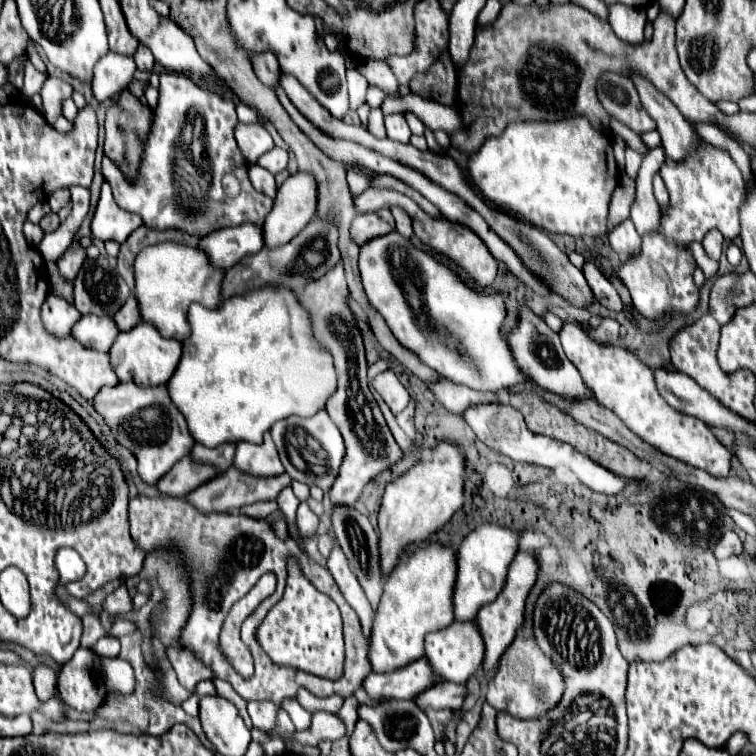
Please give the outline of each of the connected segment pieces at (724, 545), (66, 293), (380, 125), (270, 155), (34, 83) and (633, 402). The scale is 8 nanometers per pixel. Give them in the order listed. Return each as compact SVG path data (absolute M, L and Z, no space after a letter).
M726 532L720 542L716 544L716 550L714 550L716 558L730 558L730 556L740 556L744 554L744 544L740 540L740 536L736 532Z
M54 262L48 264L48 274L50 274L50 294L58 294L58 296L62 296L68 304L72 304L72 284L66 282L66 280L60 280Z
M372 108L370 118L368 118L368 130L376 136L376 138L386 138L386 128L384 128L384 116L380 108Z
M272 148L268 150L266 154L260 156L258 164L266 170L270 170L272 174L278 174L282 170L286 170L286 164L288 164L288 152L282 150L282 148Z
M30 62L26 64L26 70L24 70L24 72L26 72L26 74L24 74L22 94L24 94L26 98L32 98L34 94L40 92L40 88L42 88L42 84L44 84L44 80L46 80L46 74L38 72Z
M564 322L560 340L568 360L578 368L584 384L594 392L596 400L618 414L632 432L642 436L642 440L646 440L648 444L658 446L662 452L680 460L688 460L688 464L694 464L696 468L702 468L712 476L728 476L728 462L732 456L730 450L720 444L720 440L702 420L670 408L670 404L658 392L654 370L648 364L638 360L628 350L608 348L592 342L584 334L584 330L572 322Z

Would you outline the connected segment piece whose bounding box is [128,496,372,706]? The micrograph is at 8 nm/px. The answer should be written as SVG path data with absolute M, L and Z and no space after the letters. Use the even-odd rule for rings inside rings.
M136 496L130 500L128 514L130 514L132 540L144 552L154 552L154 550L172 552L174 556L180 558L180 562L188 570L192 608L190 608L184 628L180 630L178 646L184 650L190 650L198 660L202 660L208 668L212 668L212 672L218 678L230 682L232 688L244 700L270 700L276 706L280 706L282 700L294 698L298 688L302 688L302 686L308 686L308 690L314 692L316 696L340 694L342 698L348 698L354 694L354 690L360 688L362 680L370 674L372 668L370 668L370 662L366 656L366 638L362 634L362 624L360 624L356 612L344 600L332 574L326 568L312 562L306 554L302 554L302 550L298 548L298 544L292 538L288 542L278 540L266 520L254 520L254 518L248 518L242 514L202 514L196 508L192 508L184 498L168 498L168 496L160 496L160 498ZM288 556L294 556L298 560L302 574L320 592L332 596L332 600L338 604L338 608L342 612L344 632L348 634L350 656L346 658L344 676L340 680L326 680L326 678L306 674L296 668L276 666L264 652L256 654L256 660L254 660L256 672L252 678L246 680L246 678L238 676L238 672L226 662L226 658L218 650L218 634L220 634L222 622L228 616L232 604L238 602L244 594L248 594L264 572L274 572L280 578L280 582L286 584Z

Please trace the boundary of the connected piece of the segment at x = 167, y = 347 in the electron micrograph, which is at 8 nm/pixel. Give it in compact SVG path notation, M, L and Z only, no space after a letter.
M140 322L128 332L120 332L110 348L110 366L114 368L120 382L136 382L138 386L162 386L174 374L182 346L176 340L166 340L150 322Z

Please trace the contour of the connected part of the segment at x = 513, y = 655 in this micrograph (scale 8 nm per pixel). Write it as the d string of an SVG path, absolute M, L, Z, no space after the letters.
M516 636L508 650L502 654L496 676L488 682L486 700L496 710L506 710L518 718L534 718L552 708L564 690L564 680L560 670L552 664L548 656L544 656L534 638Z

